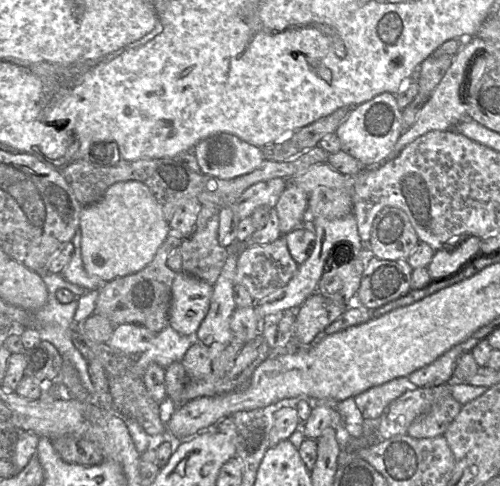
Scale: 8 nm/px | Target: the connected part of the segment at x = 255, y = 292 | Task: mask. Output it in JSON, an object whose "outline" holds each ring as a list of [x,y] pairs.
{"outline":[[[282,235],[270,244],[243,249],[238,256],[234,283],[244,286],[256,303],[285,287],[297,272],[298,266]]]}

